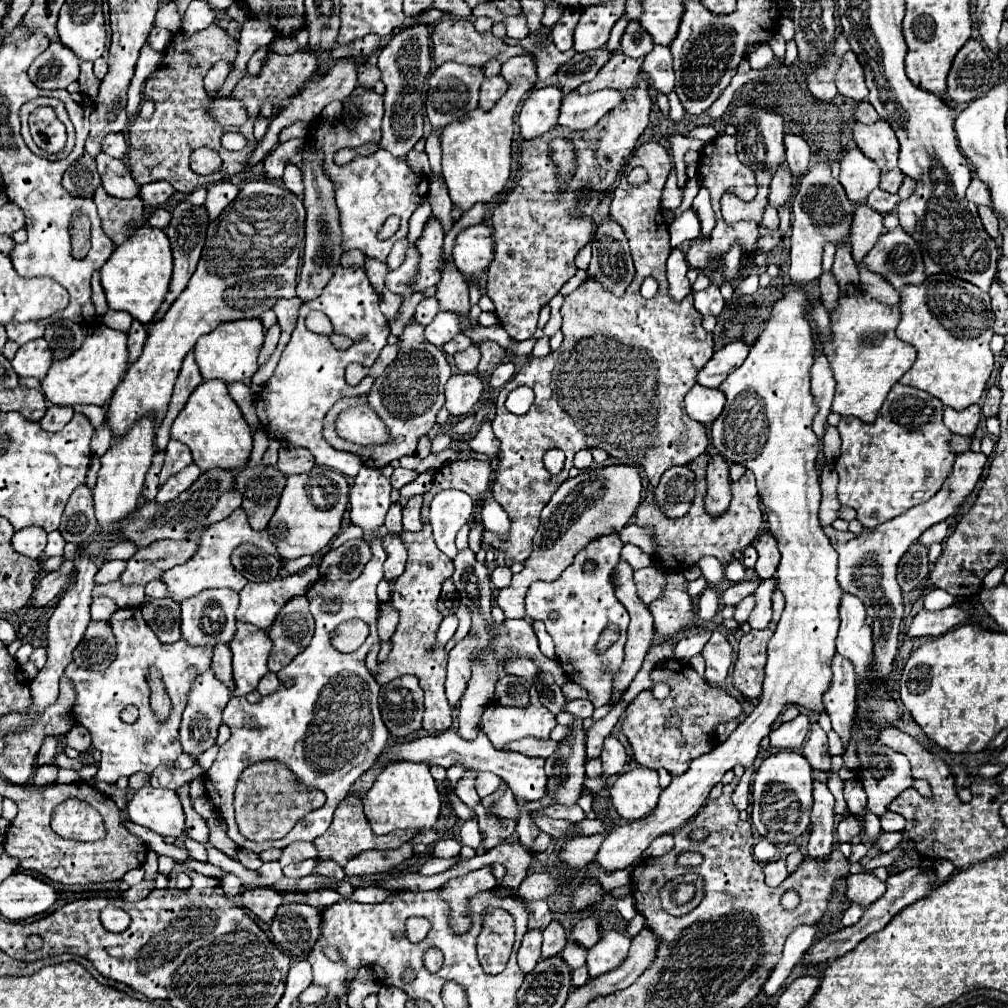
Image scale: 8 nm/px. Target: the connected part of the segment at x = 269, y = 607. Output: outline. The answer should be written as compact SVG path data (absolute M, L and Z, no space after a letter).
M322 558L316 559L302 575L288 575L284 579L274 579L266 583L248 583L240 591L240 605L236 609L236 619L252 623L258 629L272 627L280 609L294 597L306 595L312 583L319 579L318 565Z

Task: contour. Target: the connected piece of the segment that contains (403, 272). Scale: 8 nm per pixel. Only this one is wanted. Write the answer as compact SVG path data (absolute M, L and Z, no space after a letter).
M410 247L406 251L406 259L404 263L398 267L398 269L392 269L386 273L386 287L394 293L400 293L404 297L410 297L412 295L412 289L408 287L410 279L416 275L416 269L418 269L418 253L414 247Z

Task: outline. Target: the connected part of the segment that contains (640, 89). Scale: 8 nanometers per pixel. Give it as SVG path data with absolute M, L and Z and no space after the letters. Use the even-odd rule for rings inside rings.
M618 51L598 71L594 81L580 85L582 95L600 89L616 89L624 95L624 101L614 107L614 111L606 113L592 129L574 131L557 126L538 139L522 141L520 181L492 213L496 251L486 277L486 295L494 301L500 325L514 341L524 341L534 335L540 307L546 305L570 277L574 277L574 257L590 243L594 233L592 211L614 183L618 171L634 151L638 137L650 123L652 97L650 83L642 75L642 61L644 59L632 59ZM552 137L572 139L578 151L578 171L570 181L564 199L558 199L558 193L554 193L554 167L548 167L548 143Z

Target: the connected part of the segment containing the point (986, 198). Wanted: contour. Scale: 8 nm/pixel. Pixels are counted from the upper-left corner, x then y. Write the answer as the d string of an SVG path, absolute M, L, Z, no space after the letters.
M972 173L972 183L966 189L966 199L974 201L976 205L986 205L986 207L990 205L990 209L994 209L994 205L990 203L990 189L980 179L974 179L974 173Z

